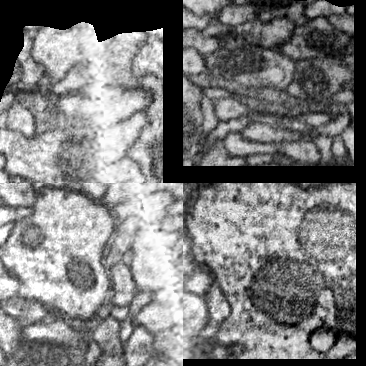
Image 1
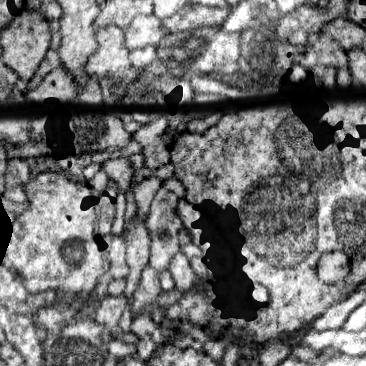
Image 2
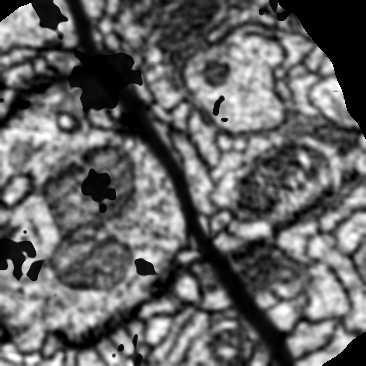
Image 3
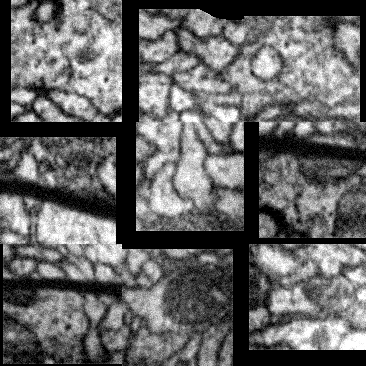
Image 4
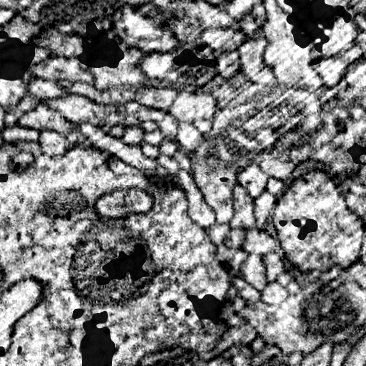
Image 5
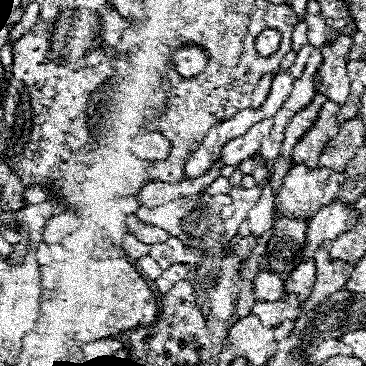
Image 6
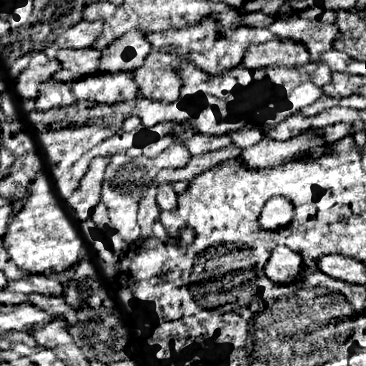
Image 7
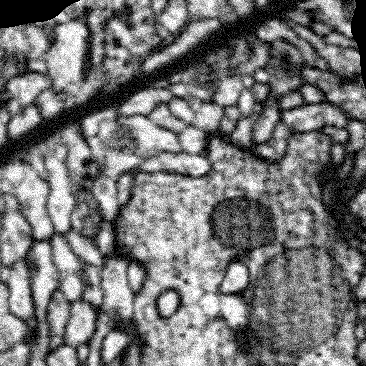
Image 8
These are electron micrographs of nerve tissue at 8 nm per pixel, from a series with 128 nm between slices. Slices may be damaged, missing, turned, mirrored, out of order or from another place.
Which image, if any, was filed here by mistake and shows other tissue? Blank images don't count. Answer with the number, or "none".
none

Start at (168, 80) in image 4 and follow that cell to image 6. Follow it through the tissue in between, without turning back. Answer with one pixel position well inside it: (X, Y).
(331, 79)

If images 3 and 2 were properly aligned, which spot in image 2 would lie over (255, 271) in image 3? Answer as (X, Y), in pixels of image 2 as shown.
(132, 94)

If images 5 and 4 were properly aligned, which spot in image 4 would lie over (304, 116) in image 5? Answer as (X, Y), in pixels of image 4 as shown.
(72, 157)

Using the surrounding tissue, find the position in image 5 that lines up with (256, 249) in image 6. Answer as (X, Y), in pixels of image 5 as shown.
(215, 98)

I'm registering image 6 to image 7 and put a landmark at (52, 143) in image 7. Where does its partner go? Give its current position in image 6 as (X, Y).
(215, 291)

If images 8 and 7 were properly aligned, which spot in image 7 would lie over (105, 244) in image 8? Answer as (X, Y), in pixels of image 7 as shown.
(226, 151)

